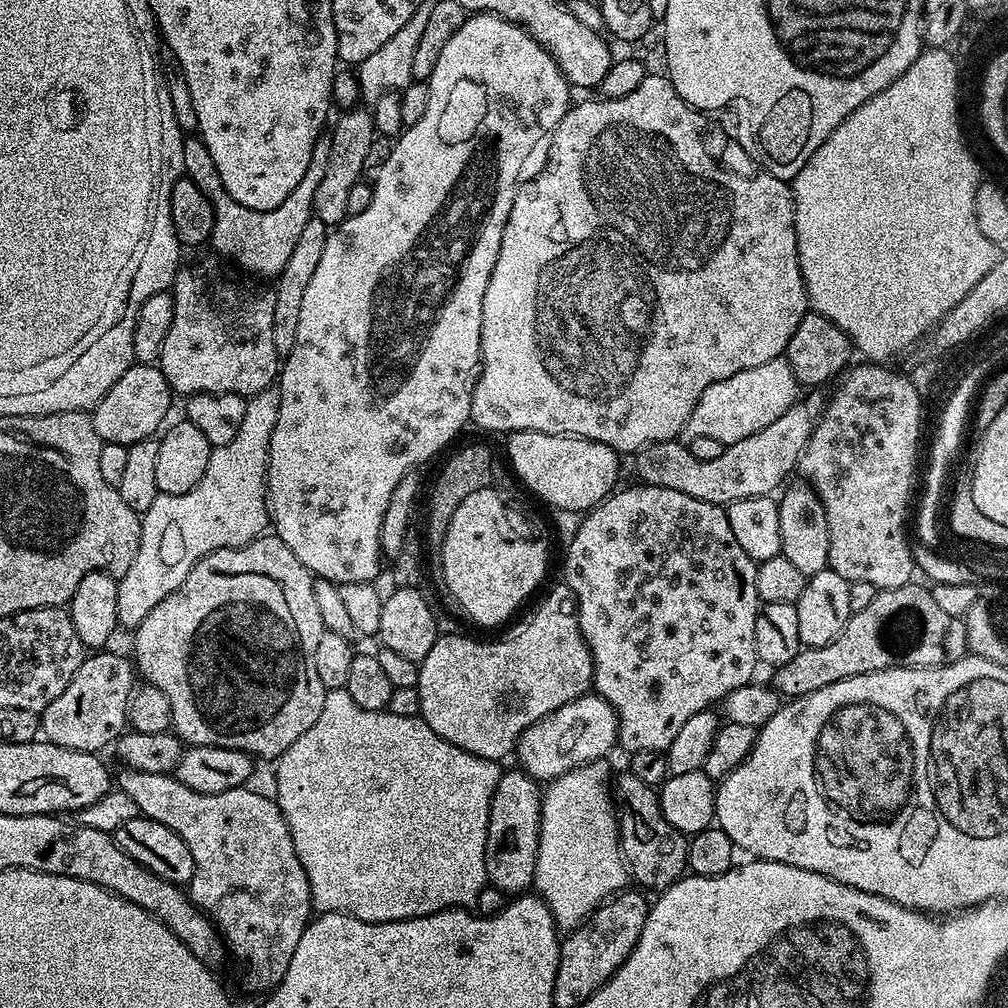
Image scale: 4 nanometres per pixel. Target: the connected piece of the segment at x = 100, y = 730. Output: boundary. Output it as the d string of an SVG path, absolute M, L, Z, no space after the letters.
M96 650L85 655L82 666L78 666L74 678L70 678L70 686L66 686L66 690L62 690L62 694L58 694L58 698L54 698L54 702L50 702L50 706L46 706L40 713L40 732L47 743L79 752L100 754L107 744L109 747L126 731L128 703L132 700L132 693L138 684L138 672L129 657L127 660L116 652L108 651Z

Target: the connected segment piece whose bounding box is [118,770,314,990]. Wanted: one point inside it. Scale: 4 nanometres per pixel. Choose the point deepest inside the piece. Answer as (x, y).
(248, 880)

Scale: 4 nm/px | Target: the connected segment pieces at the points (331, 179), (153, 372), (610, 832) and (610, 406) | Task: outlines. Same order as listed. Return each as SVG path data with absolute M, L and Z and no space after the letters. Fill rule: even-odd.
M358 109L345 111L348 113L339 118L332 136L329 135L330 157L327 158L326 170L322 172L321 184L314 194L313 213L329 226L335 226L347 219L347 196L351 187L363 179L367 151L376 135L373 115L369 111L362 112Z
M137 362L116 378L114 386L110 386L108 393L91 409L92 425L106 444L129 445L150 440L165 427L164 419L172 408L172 400L174 393L162 370L155 363Z
M584 764L570 770L551 781L542 792L534 888L560 930L577 928L604 901L611 900L617 892L625 891L627 884L624 883L629 883L630 880L628 865L624 863L624 853L620 850L618 816L614 811L614 800L610 795L610 776L608 780L608 768L605 764Z
M648 74L642 83L626 94L625 97L607 100L584 100L581 104L573 103L568 112L562 118L562 122L551 133L552 153L548 156L548 165L540 172L537 180L525 179L516 189L514 206L510 206L510 218L506 218L506 226L502 230L502 246L498 250L498 262L490 274L488 289L482 302L482 334L480 335L480 377L476 379L476 385L472 391L470 420L474 425L485 428L488 432L545 432L555 436L581 436L594 442L602 442L610 446L618 454L635 454L647 444L657 444L663 440L675 440L685 431L690 414L694 406L698 404L698 398L714 382L722 378L730 378L730 374L738 374L738 370L750 370L750 366L762 366L762 362L779 360L788 351L790 338L798 330L800 324L805 323L810 312L807 290L804 288L803 276L799 268L799 254L796 252L796 236L794 230L794 202L792 190L787 180L780 180L773 172L760 165L760 161L752 155L751 151L743 143L731 140L716 124L711 124L705 113L688 104L674 90L667 75L653 76Z

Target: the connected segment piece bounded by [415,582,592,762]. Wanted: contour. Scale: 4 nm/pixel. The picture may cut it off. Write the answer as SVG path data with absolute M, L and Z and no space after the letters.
M563 582L557 584L557 588L550 589L548 597L537 606L536 613L525 622L524 629L521 632L514 633L513 636L506 637L505 640L471 640L468 636L437 635L434 646L430 646L430 654L426 654L426 658L419 661L420 673L415 687L418 702L420 703L419 717L427 722L430 730L434 730L434 734L446 738L446 742L450 742L478 758L500 762L503 761L503 756L511 757L515 753L518 738L530 725L546 718L554 710L558 710L558 706L570 702L576 696L585 695L592 688L592 655L586 646L584 636L580 632L580 623L576 617L576 602L573 599L572 589Z

